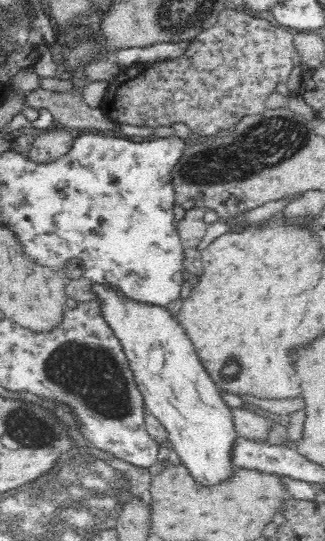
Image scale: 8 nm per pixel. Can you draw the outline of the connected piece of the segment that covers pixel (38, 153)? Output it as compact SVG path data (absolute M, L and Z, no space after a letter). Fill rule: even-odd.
M48 129L44 134L34 137L27 149L27 159L37 164L46 164L59 159L70 150L73 137L64 129Z

